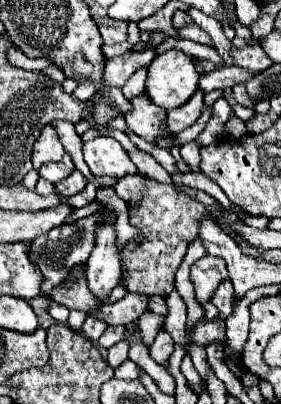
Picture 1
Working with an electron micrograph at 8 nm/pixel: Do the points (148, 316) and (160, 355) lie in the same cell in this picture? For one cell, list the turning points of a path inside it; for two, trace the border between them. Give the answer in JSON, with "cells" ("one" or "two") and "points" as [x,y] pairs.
{"cells":"two","points":[[148,347],[150,347],[150,345],[153,344],[153,342],[155,342],[157,334],[159,334],[159,332],[163,329]]}

